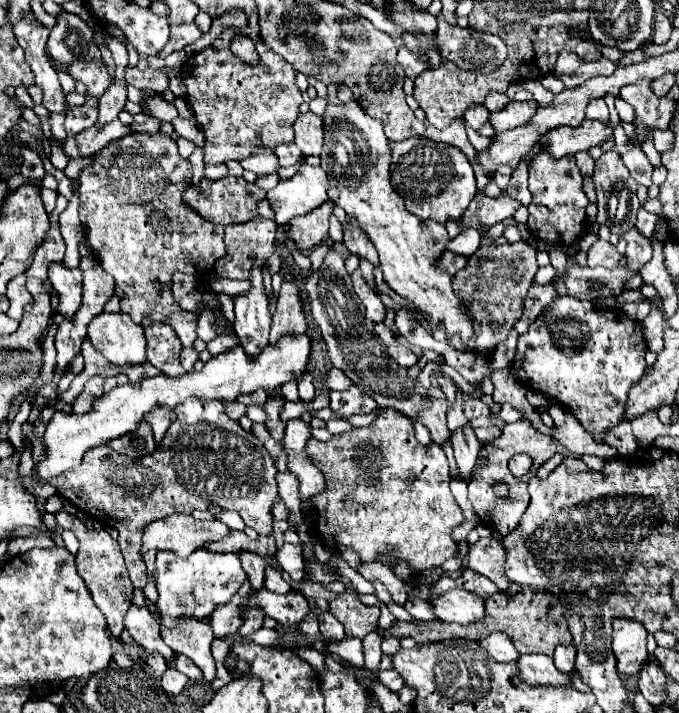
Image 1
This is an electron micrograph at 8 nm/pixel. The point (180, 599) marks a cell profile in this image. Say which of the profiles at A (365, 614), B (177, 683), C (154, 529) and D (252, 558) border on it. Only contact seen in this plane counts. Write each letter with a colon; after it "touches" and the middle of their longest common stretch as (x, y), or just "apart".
A: apart
B: apart
C: touches (180, 555)
D: touches (241, 564)

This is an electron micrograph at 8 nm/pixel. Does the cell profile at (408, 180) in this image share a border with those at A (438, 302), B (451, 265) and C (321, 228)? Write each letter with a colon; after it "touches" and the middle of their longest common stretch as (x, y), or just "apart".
A: touches (401, 195)
B: apart
C: apart

